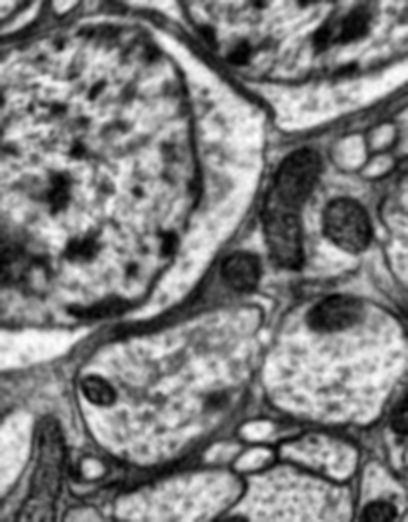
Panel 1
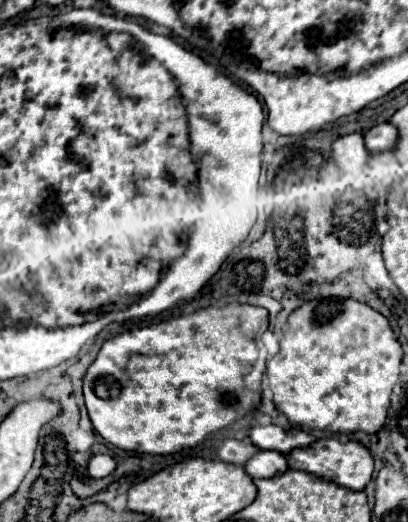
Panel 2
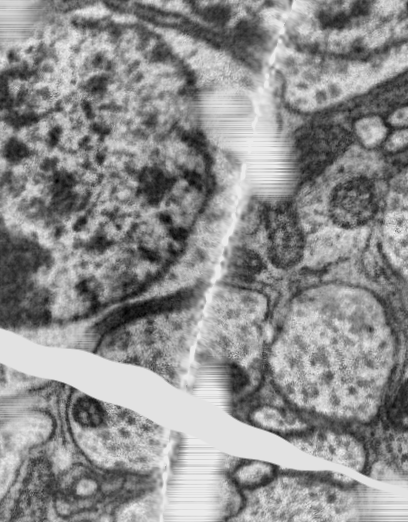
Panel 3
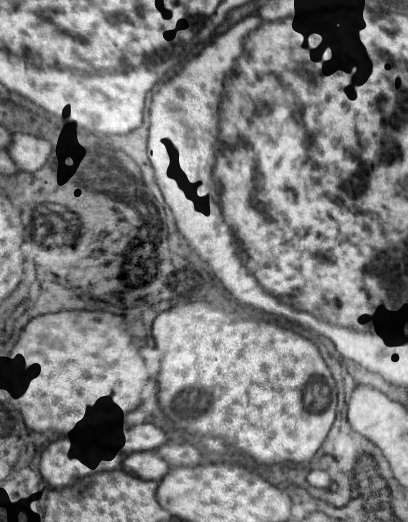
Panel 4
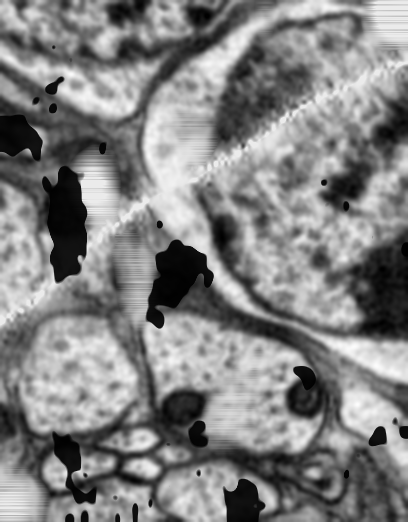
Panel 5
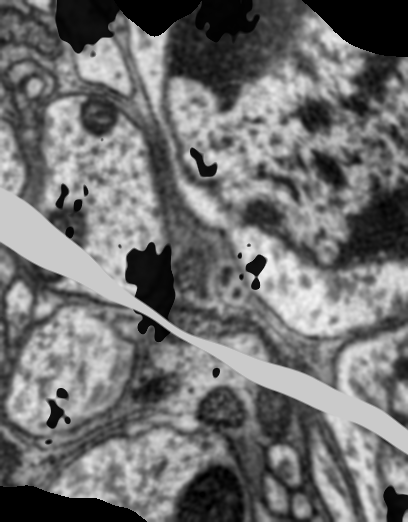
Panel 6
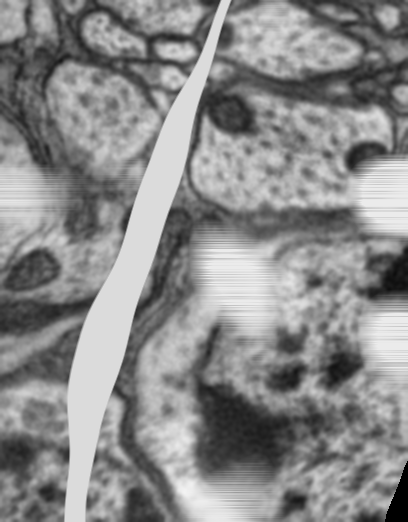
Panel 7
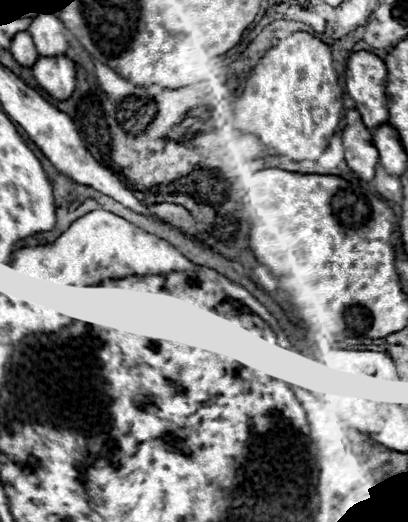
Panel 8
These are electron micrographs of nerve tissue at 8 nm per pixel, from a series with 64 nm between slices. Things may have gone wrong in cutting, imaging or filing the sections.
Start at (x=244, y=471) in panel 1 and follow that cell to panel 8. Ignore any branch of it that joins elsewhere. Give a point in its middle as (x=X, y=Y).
(x=393, y=156)

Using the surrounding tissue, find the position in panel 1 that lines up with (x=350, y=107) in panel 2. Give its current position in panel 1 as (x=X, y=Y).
(x=358, y=105)

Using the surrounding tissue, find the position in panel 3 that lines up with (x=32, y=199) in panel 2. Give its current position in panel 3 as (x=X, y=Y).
(x=46, y=189)

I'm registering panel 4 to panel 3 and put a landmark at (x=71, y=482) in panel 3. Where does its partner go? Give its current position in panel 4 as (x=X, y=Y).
(x=333, y=474)

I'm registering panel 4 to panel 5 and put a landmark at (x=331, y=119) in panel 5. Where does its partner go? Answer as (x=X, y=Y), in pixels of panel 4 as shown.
(x=339, y=112)

